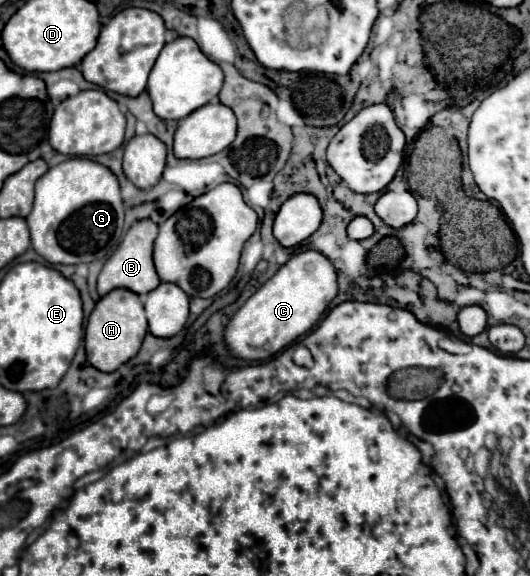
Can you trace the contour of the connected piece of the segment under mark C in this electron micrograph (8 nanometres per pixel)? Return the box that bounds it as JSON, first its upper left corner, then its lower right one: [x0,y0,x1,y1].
[226,250,338,360]

